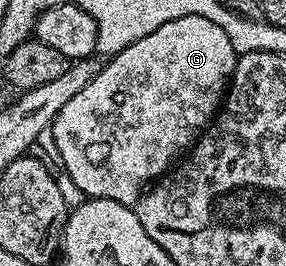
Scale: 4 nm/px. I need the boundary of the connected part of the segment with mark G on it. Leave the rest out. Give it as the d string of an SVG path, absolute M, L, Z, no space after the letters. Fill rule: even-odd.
M180 16L168 24L160 24L156 32L148 32L148 36L136 40L136 44L128 44L128 48L113 55L103 65L102 71L92 80L88 80L88 84L84 84L84 88L80 88L80 92L76 92L76 96L72 96L72 100L68 100L68 104L64 104L64 108L60 108L60 112L55 116L48 134L49 137L54 137L54 146L58 149L59 160L62 161L61 169L68 176L72 176L72 180L76 180L80 192L84 192L87 199L107 198L133 207L147 187L167 173L175 165L176 160L181 159L184 152L189 151L190 147L202 137L203 130L210 125L224 101L230 78L238 63L238 55L232 48L232 40L228 40L224 28L212 24L212 20L204 20L204 16Z

